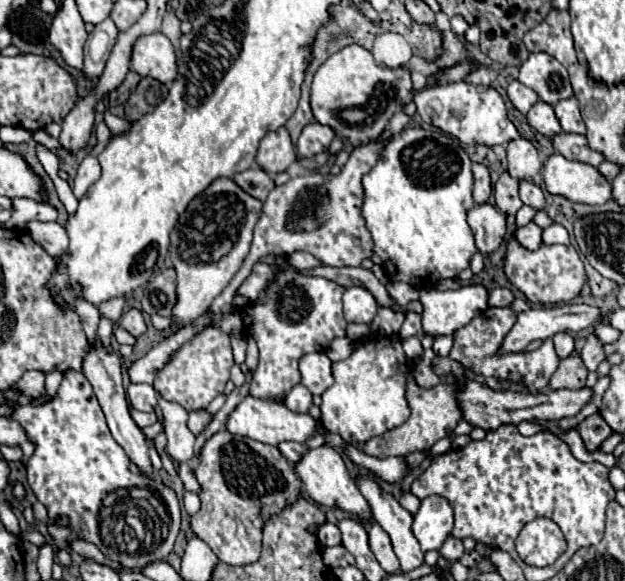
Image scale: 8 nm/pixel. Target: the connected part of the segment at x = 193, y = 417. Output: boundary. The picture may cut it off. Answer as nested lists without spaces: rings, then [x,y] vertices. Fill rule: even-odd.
[[[196,409],[196,411],[190,411],[188,413],[188,429],[194,433],[194,435],[200,435],[212,421],[214,417],[206,411],[206,409]]]

